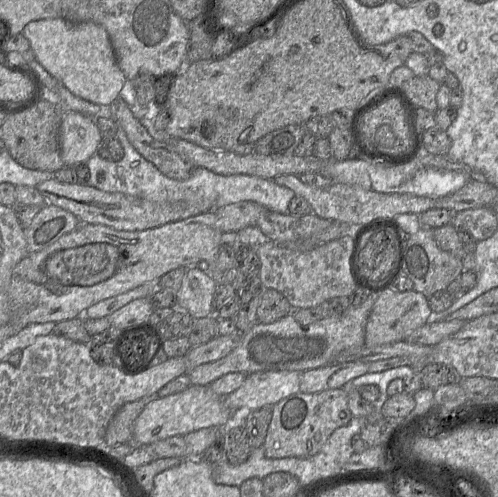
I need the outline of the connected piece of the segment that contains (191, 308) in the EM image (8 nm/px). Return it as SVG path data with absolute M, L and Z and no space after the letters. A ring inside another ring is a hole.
M197 266L186 268L182 285L176 293L177 308L186 310L193 318L213 314L213 297L217 284Z

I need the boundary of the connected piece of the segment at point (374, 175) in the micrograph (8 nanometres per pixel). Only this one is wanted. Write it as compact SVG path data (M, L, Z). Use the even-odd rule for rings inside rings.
M424 153L411 162L399 166L388 166L359 157L345 160L331 159L324 161L322 168L317 173L329 178L332 183L360 186L381 193L441 197L458 191L471 179L469 168L463 163L451 160L448 156Z

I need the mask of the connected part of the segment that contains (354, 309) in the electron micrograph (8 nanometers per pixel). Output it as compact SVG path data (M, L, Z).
M370 293L359 306L351 306L339 316L301 325L292 314L263 324L256 322L248 331L241 333L239 344L227 356L201 364L188 371L191 385L209 386L213 381L232 372L246 375L263 371L299 371L318 368L333 363L335 356L349 348L365 345L365 326L378 293Z

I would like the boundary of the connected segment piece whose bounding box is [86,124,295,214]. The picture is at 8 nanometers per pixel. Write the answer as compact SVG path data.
M118 124L116 138L121 143L124 156L118 162L112 162L102 159L96 152L86 162L90 170L89 187L109 193L123 193L135 199L142 199L157 203L185 203L200 209L201 213L224 207L229 204L250 201L260 204L269 211L280 214L288 213L288 206L295 193L279 184L274 179L265 179L258 176L249 175L218 175L203 167L194 168L190 177L186 180L176 180L162 174L151 162L147 161L140 153L131 145L123 128Z

